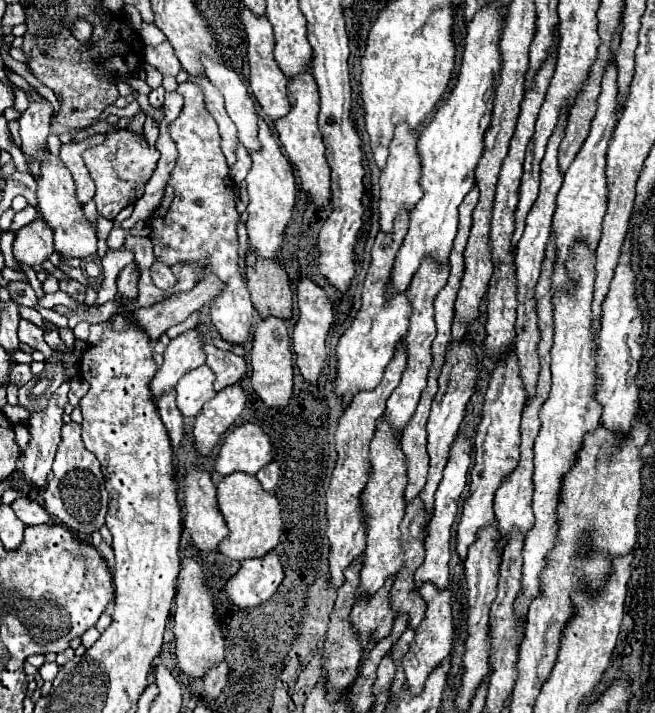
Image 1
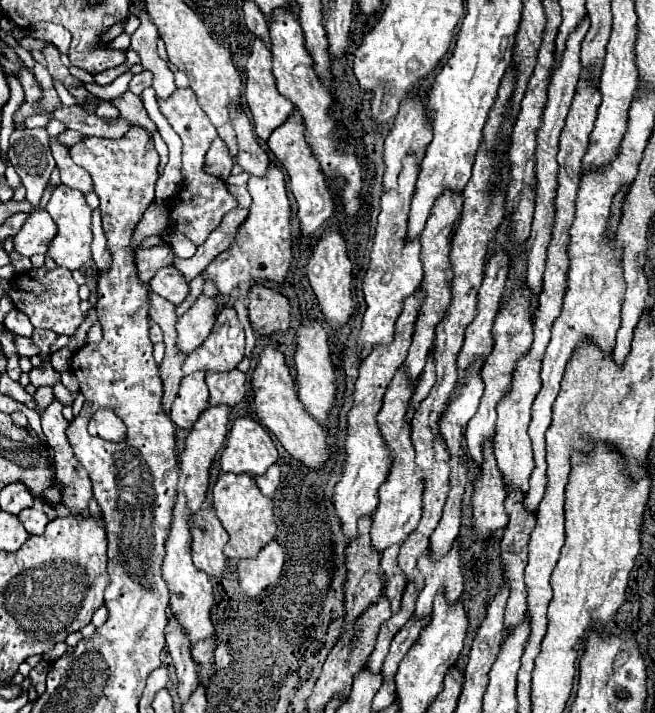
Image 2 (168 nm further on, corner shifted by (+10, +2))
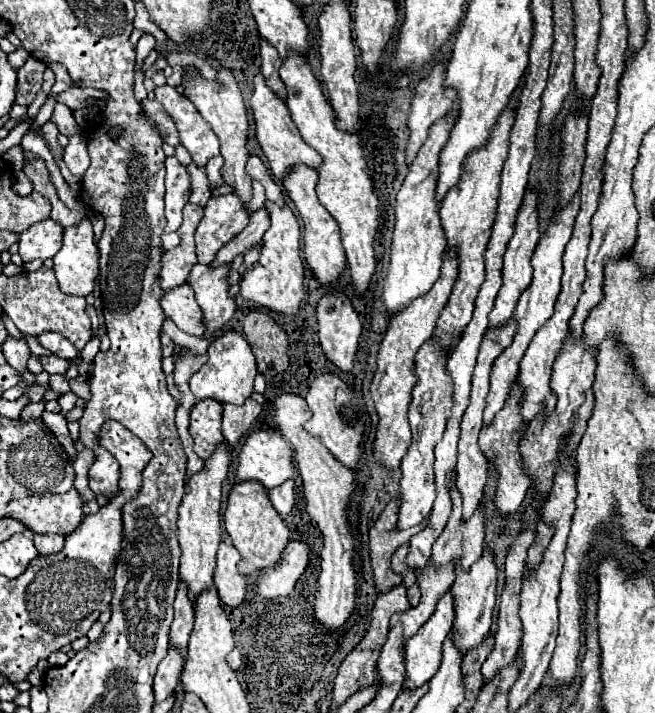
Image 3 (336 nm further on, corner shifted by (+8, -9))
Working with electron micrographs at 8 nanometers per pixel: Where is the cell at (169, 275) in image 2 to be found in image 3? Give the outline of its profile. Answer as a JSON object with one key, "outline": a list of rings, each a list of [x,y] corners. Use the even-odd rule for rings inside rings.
{"outline":[[[182,284],[178,288],[172,288],[164,292],[162,296],[162,308],[166,316],[186,334],[202,336],[204,326],[204,314],[194,298],[194,290],[188,284]]]}

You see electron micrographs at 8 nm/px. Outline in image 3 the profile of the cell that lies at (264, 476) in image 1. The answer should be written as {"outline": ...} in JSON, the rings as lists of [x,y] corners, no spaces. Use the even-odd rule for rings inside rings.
{"outline":[[[288,480],[286,484],[282,484],[280,488],[272,488],[270,492],[270,500],[274,504],[274,508],[280,512],[282,518],[290,516],[294,506],[296,506],[296,494],[294,494],[294,480]]]}

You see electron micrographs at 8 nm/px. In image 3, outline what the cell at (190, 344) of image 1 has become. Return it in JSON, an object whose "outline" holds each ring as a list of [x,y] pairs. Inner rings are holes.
{"outline":[[[196,264],[188,276],[188,284],[192,286],[196,300],[206,314],[206,338],[224,326],[238,308],[236,298],[228,292],[230,268],[230,264],[224,264],[220,268]]]}

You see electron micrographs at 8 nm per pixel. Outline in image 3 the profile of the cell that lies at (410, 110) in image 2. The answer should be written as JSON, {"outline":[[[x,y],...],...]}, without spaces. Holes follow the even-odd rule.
{"outline":[[[438,62],[416,88],[412,110],[408,116],[408,128],[410,128],[410,140],[406,148],[408,164],[414,160],[420,146],[424,144],[430,126],[438,118],[454,110],[454,106],[458,104],[458,92],[444,86],[444,76],[446,76],[446,66]]]}

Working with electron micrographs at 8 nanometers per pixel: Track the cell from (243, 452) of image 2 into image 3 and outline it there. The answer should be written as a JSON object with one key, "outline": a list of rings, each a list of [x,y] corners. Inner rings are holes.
{"outline":[[[248,434],[238,454],[238,480],[258,480],[270,490],[294,478],[294,472],[294,450],[280,434]]]}

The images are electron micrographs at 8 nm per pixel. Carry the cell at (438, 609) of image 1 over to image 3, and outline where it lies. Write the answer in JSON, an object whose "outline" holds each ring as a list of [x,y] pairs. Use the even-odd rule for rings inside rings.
{"outline":[[[456,484],[450,486],[450,498],[452,498],[452,514],[444,532],[434,542],[430,560],[436,566],[460,560],[462,566],[468,568],[480,558],[484,548],[484,506],[480,504],[478,510],[470,516],[470,520],[464,520],[462,496]]]}

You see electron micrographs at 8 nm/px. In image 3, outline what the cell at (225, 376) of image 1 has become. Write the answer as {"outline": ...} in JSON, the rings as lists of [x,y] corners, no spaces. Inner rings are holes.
{"outline":[[[246,400],[244,406],[224,404],[224,418],[222,418],[222,434],[228,444],[236,446],[240,438],[252,428],[254,420],[262,412],[262,406],[256,400]]]}

